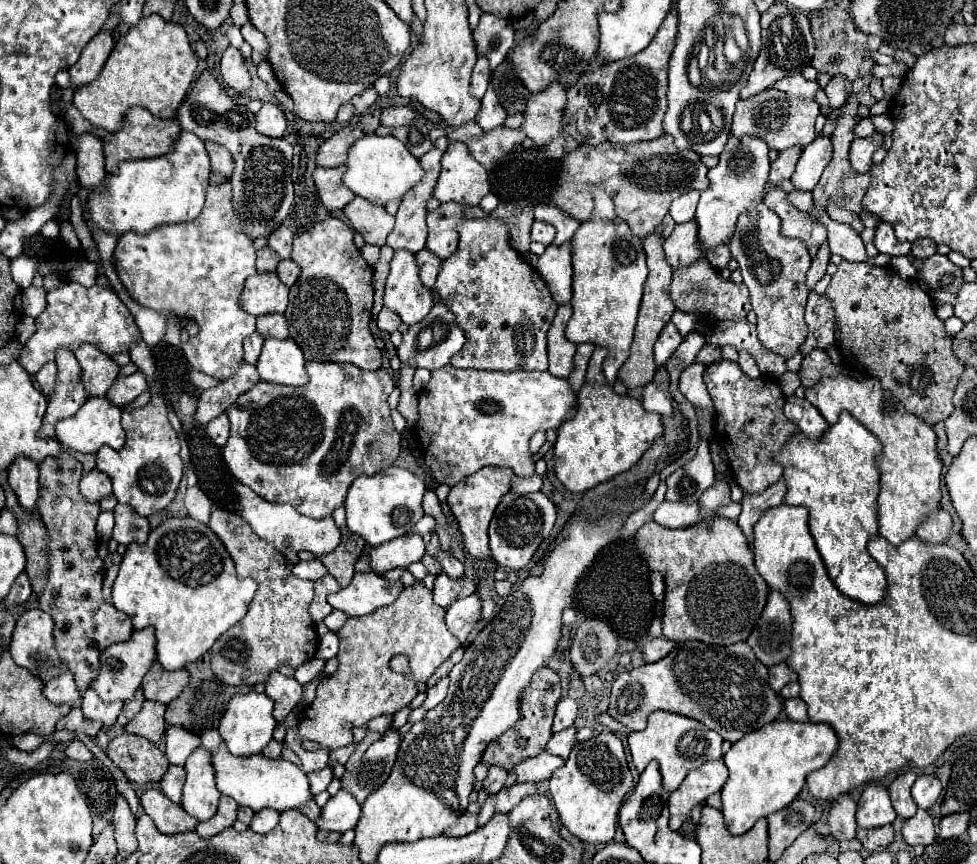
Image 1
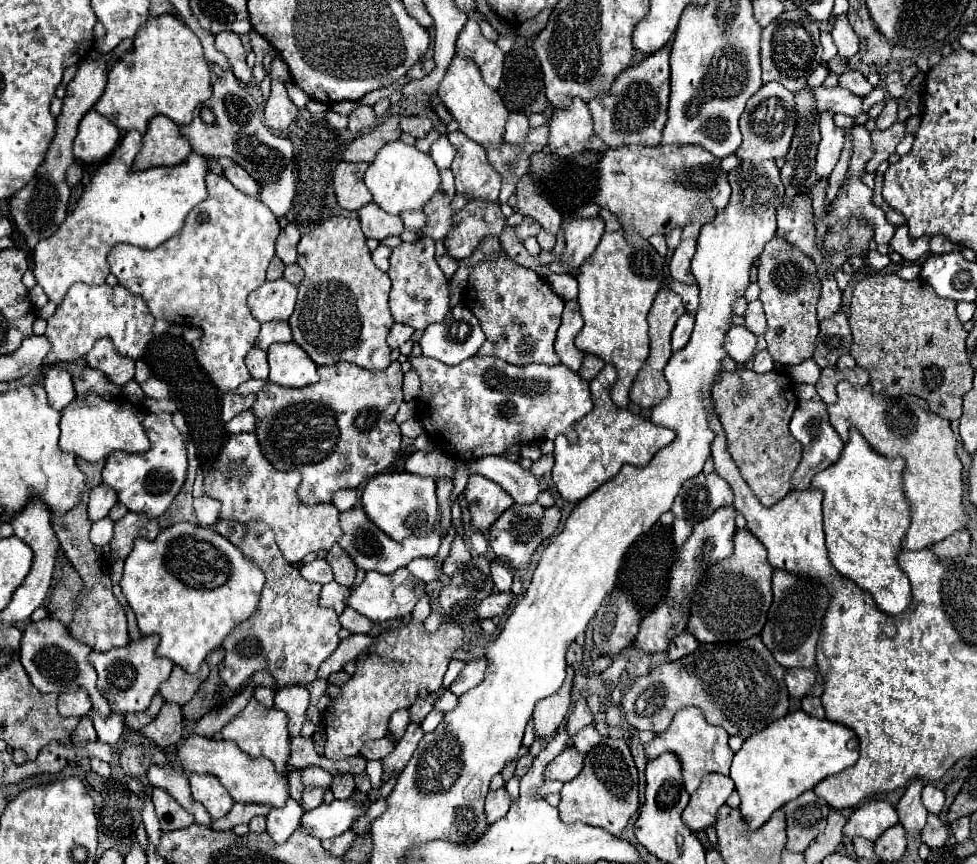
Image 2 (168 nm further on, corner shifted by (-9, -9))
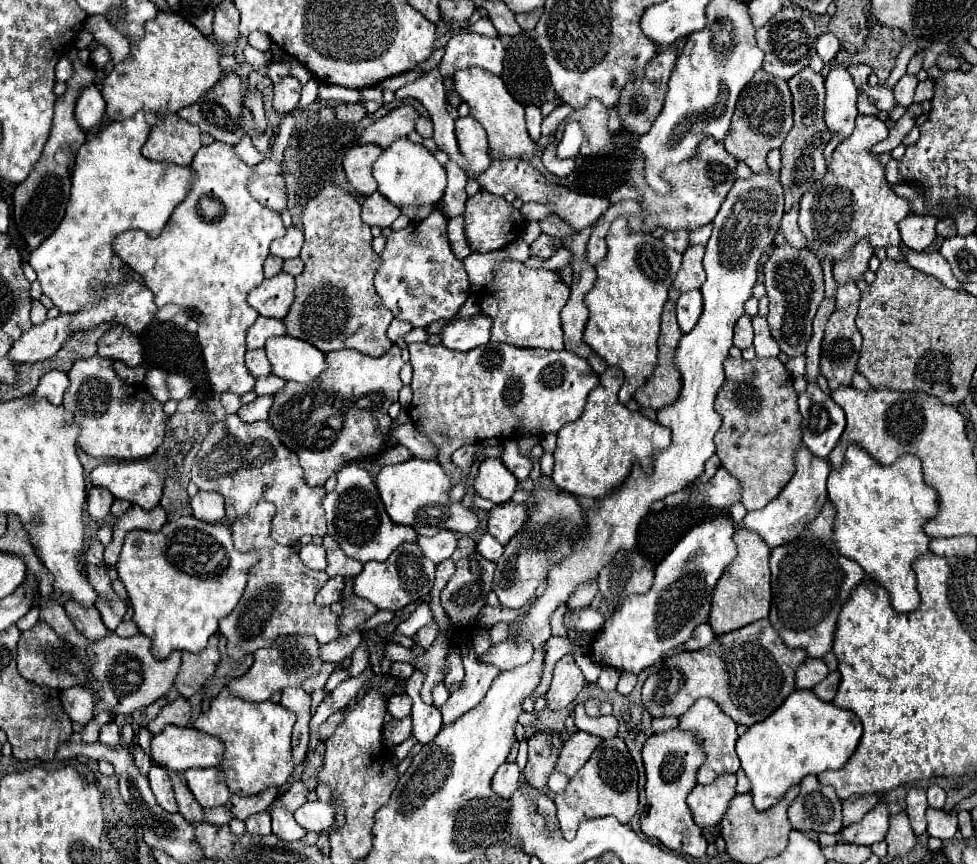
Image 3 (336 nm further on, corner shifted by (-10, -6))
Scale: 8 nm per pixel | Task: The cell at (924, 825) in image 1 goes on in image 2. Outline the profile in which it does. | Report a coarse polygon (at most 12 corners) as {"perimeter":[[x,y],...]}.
{"perimeter":[[929,814],[921,832],[929,848],[941,848],[949,830],[937,814]]}

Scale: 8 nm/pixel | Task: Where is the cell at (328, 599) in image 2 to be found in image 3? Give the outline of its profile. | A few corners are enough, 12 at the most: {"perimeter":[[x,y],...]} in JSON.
{"perimeter":[[332,577],[316,595],[318,605],[342,601],[344,579]]}

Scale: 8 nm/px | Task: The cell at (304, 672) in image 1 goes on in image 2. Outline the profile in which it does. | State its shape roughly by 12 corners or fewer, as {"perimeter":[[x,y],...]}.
{"perimeter":[[351,634],[321,664],[317,678],[329,678],[377,640]]}

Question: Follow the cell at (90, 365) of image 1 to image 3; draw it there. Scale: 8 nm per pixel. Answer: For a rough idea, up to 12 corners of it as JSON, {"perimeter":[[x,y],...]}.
{"perimeter":[[114,325],[100,337],[98,357],[142,363],[142,345]]}

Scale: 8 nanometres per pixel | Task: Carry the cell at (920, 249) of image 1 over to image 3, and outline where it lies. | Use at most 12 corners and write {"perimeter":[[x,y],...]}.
{"perimeter":[[940,219],[936,233],[942,239],[956,235],[954,219]]}

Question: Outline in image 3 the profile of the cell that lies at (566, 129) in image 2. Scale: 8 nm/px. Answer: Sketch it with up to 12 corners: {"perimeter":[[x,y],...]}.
{"perimeter":[[588,101],[566,121],[584,131],[582,155],[610,149],[608,109]]}

